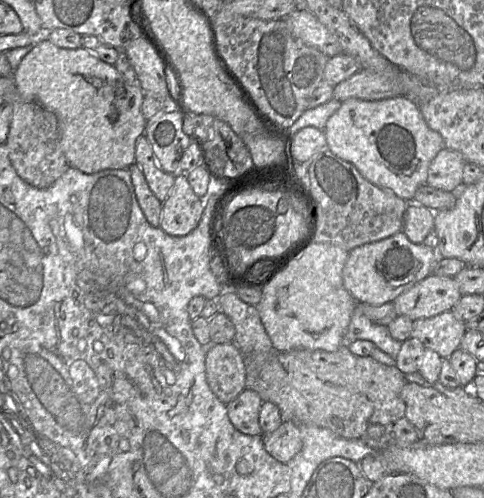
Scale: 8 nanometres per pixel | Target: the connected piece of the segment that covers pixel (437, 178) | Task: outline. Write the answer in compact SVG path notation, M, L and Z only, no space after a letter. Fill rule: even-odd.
M443 148L429 165L426 184L439 190L458 192L464 185L465 163L460 152Z

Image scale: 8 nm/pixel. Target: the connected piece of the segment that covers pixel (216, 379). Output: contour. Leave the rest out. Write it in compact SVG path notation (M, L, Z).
M234 342L205 348L207 383L216 397L227 405L246 388L243 353Z

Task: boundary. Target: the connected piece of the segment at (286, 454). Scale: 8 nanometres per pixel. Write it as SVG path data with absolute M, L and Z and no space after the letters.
M283 421L275 431L262 436L266 451L281 463L293 459L303 446L299 424L294 421Z

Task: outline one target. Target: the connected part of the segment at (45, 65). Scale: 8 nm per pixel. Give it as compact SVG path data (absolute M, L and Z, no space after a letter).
M47 38L29 47L29 52L13 71L13 80L23 100L36 102L56 115L62 150L69 166L84 173L127 169L131 166L135 162L136 140L144 135L147 121L141 111L145 97L141 87L126 82L114 65L106 63L84 47L62 48Z

